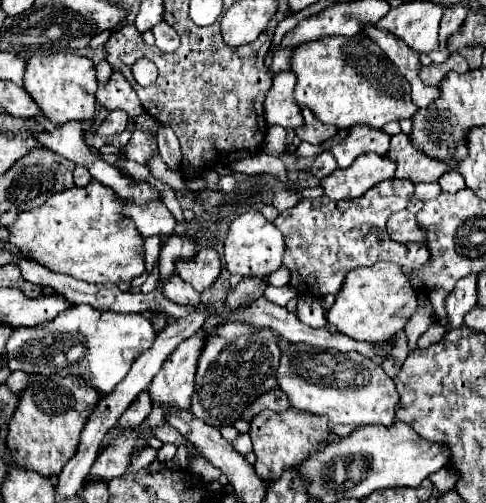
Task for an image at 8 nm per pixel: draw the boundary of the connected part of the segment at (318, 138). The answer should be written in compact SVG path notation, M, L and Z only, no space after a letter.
M303 108L303 118L305 118L305 124L301 128L295 128L295 134L305 142L321 144L337 132L337 128L331 128L329 124L323 124L323 122L315 120L315 114L309 108Z

